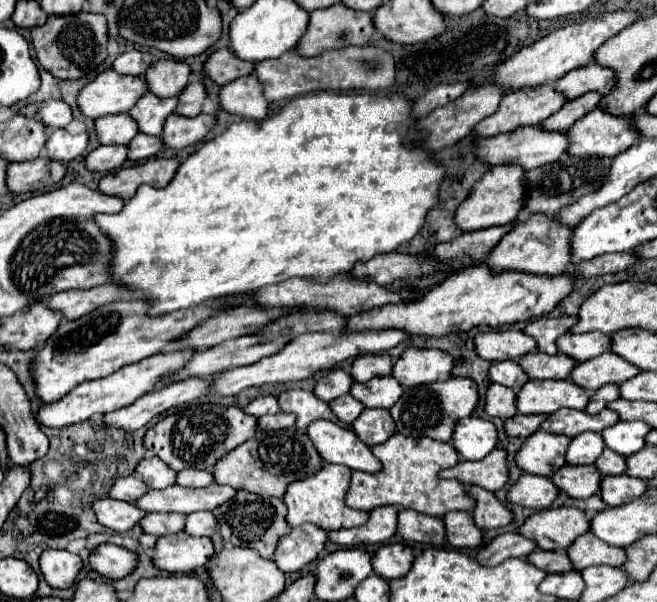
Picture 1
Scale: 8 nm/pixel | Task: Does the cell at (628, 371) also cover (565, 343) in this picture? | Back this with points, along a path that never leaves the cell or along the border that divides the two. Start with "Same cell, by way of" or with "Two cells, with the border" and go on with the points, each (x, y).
Two cells, with the border (577, 362), (581, 363), (584, 361), (588, 361), (588, 359), (595, 359), (596, 357), (598, 357), (598, 355), (606, 354), (609, 350), (611, 350)

